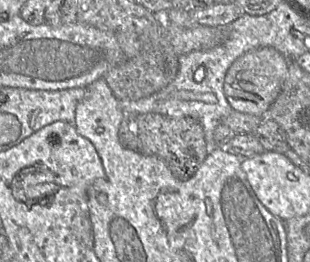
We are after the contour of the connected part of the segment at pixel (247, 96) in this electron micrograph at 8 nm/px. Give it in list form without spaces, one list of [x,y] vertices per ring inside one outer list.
[[[273,47],[251,50],[237,58],[227,70],[223,91],[236,112],[265,117],[288,76],[289,59]]]

